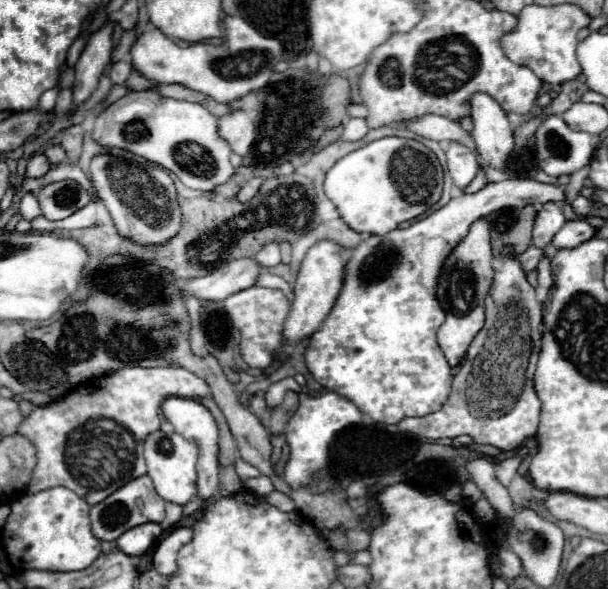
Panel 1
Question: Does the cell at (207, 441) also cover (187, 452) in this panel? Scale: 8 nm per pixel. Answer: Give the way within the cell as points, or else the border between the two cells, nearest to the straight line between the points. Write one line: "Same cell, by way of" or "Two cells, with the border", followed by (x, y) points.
Two cells, with the border (171, 430), (196, 442), (199, 447), (199, 459), (196, 465), (198, 474), (196, 495)

